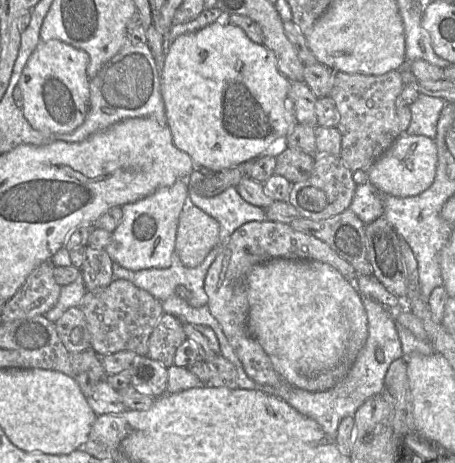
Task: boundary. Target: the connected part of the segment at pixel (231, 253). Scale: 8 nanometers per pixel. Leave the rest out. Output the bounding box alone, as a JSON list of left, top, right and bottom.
[204,221,357,386]

